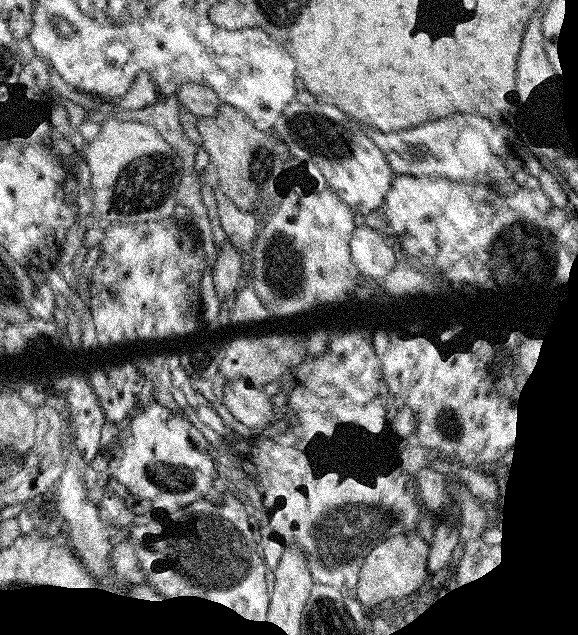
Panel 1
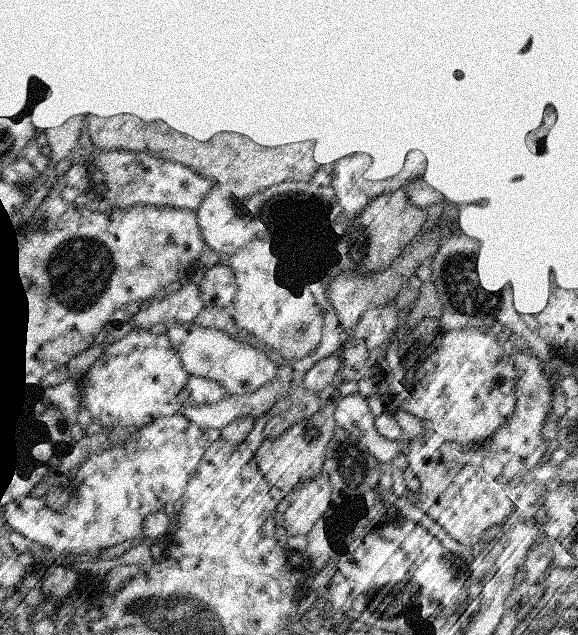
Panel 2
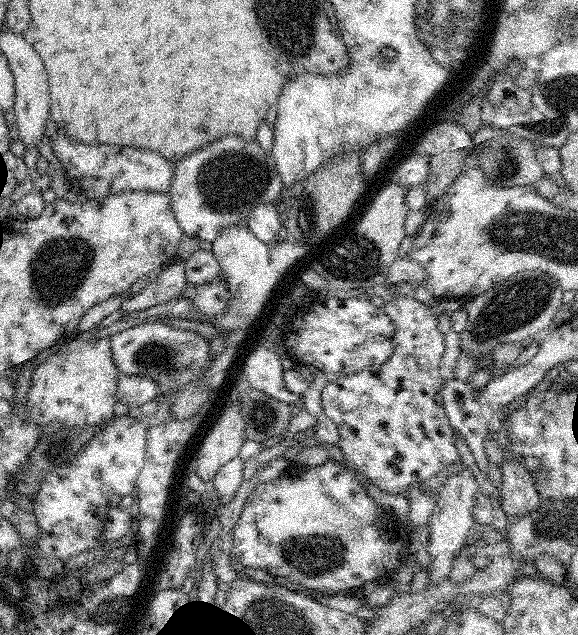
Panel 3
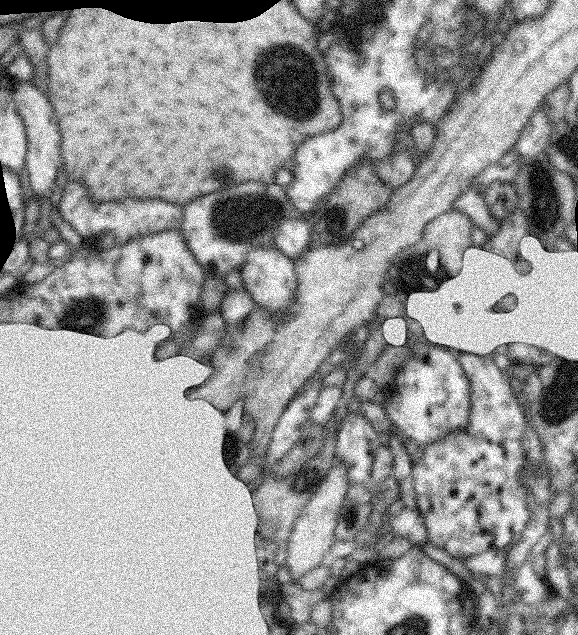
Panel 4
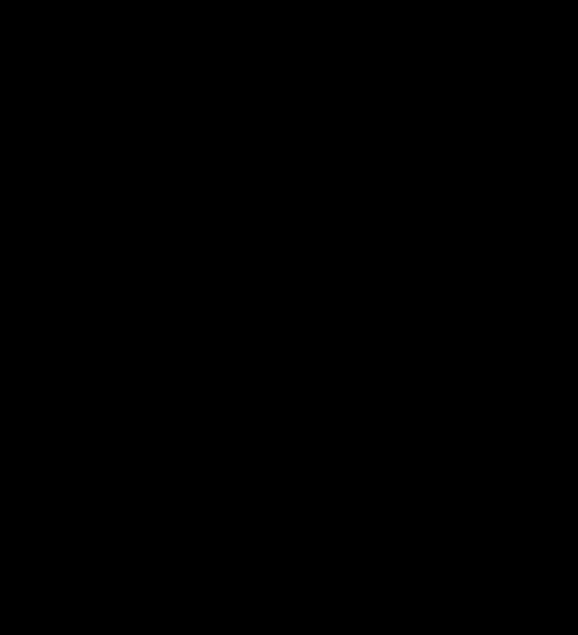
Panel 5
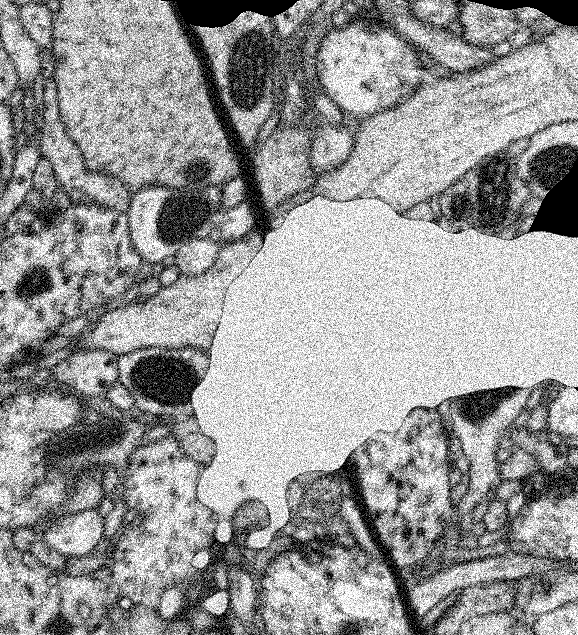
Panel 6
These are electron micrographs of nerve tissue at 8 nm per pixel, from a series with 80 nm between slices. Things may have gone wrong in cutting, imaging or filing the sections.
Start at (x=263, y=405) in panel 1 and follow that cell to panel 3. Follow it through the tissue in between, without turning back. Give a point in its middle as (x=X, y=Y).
(x=220, y=444)

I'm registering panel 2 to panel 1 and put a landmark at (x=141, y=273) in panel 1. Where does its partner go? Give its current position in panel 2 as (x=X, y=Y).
(x=466, y=369)

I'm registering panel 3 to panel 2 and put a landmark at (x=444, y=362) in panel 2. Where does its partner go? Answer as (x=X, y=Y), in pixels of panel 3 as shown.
(x=323, y=315)

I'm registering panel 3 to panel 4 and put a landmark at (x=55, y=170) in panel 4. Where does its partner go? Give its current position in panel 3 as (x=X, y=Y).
(x=43, y=105)

